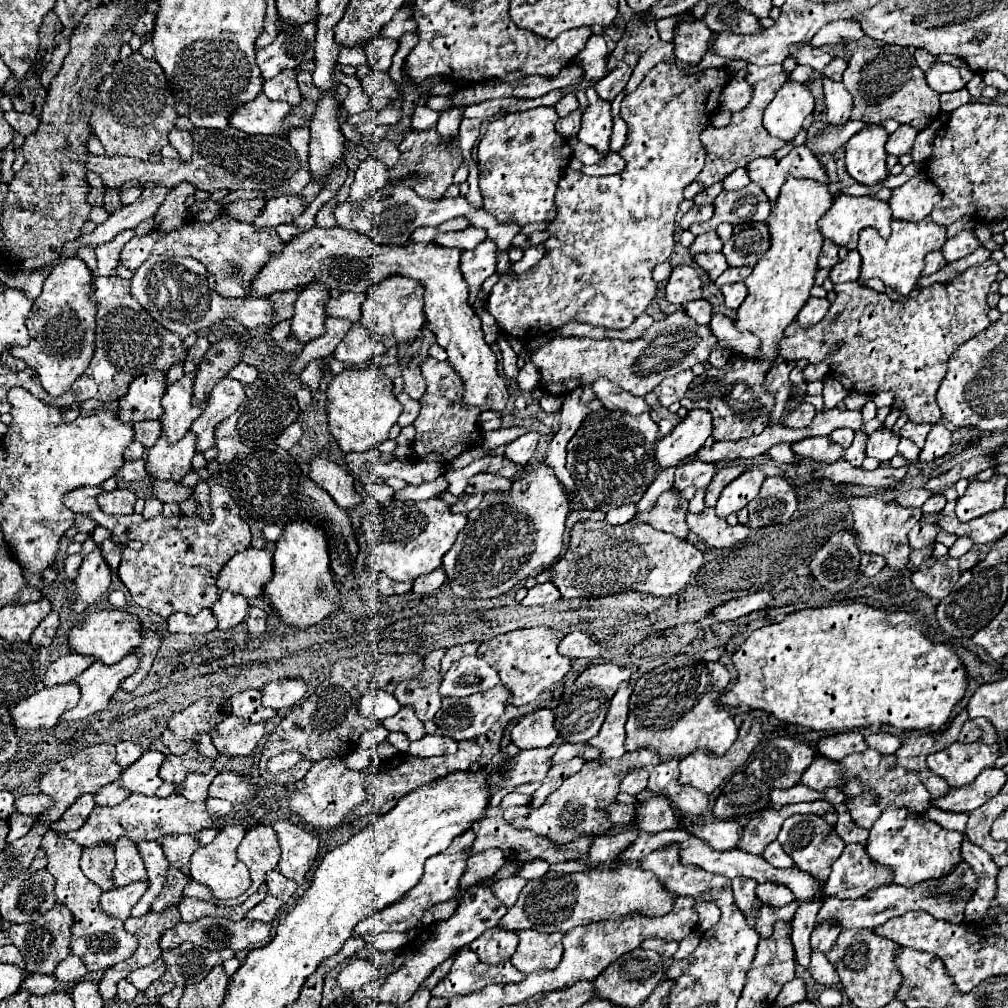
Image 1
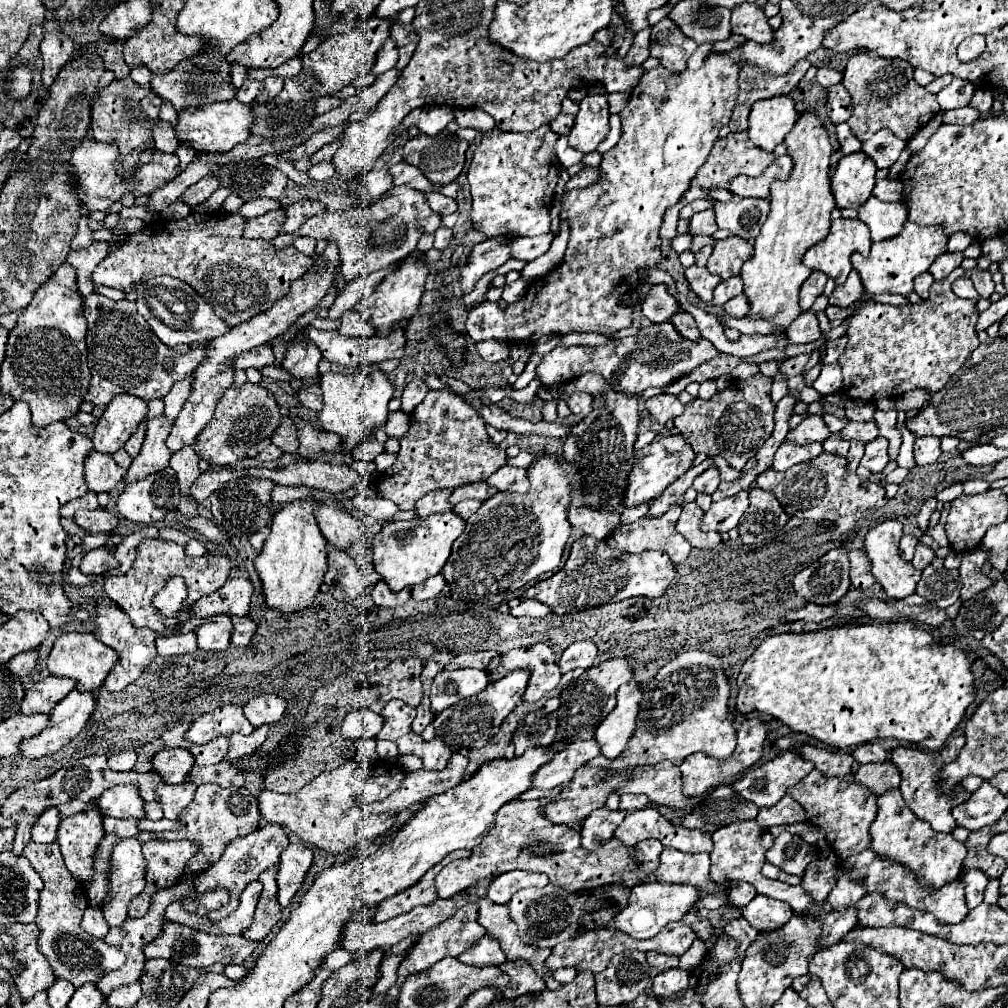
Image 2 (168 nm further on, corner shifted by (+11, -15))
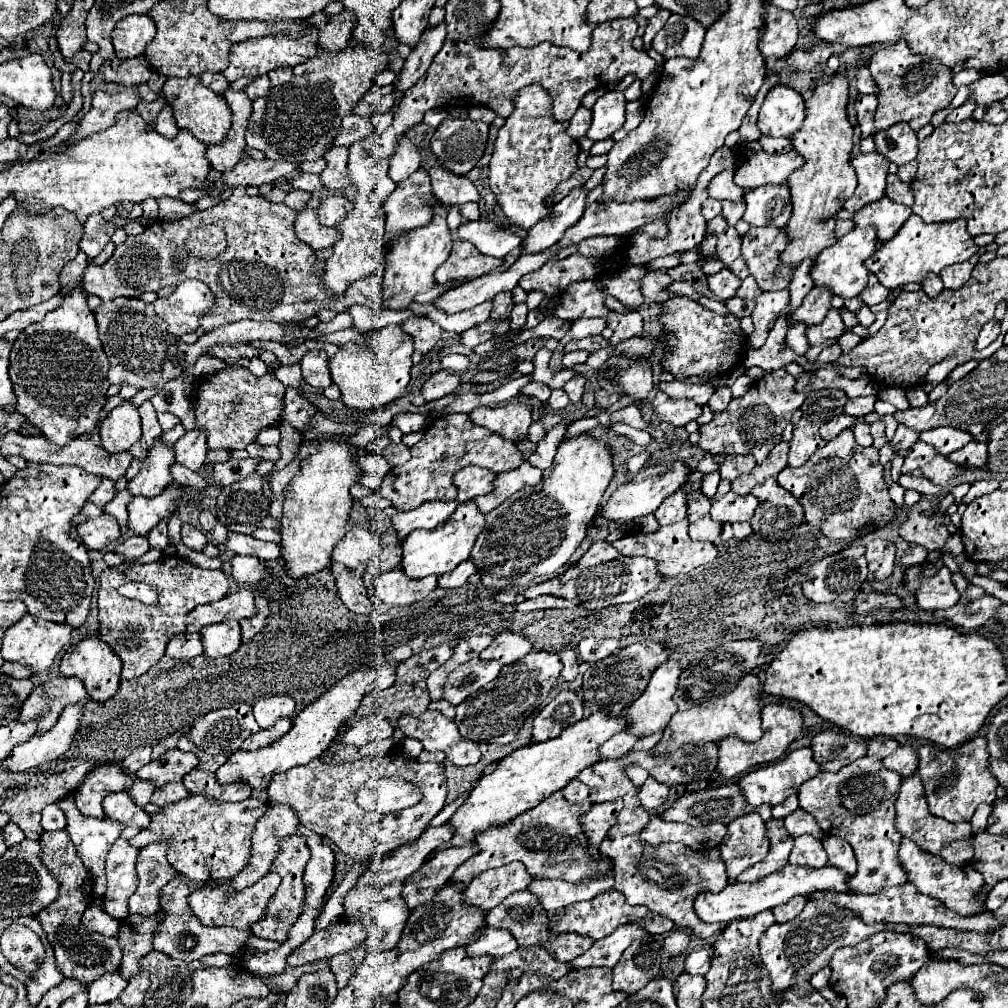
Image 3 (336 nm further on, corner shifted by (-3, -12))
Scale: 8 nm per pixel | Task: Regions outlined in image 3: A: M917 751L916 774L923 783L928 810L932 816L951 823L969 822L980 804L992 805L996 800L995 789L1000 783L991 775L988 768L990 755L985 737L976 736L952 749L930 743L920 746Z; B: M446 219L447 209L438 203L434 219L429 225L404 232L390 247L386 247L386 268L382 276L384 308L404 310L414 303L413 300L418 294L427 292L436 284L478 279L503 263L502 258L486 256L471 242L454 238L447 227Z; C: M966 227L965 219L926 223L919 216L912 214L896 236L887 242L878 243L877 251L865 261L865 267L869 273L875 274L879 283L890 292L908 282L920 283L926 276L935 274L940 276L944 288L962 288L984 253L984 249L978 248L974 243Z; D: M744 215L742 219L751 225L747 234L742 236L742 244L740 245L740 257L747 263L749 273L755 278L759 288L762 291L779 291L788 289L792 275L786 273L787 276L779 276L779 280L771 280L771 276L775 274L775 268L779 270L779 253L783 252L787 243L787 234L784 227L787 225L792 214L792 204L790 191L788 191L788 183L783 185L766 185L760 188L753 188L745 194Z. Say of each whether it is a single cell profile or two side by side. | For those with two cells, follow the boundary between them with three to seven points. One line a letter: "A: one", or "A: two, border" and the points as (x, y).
A: one
B: two, border (454, 238), (447, 257), (434, 272), (436, 283)
C: two, border (979, 248), (967, 259), (952, 263), (938, 275)
D: two, border (751, 227), (771, 225), (783, 229)

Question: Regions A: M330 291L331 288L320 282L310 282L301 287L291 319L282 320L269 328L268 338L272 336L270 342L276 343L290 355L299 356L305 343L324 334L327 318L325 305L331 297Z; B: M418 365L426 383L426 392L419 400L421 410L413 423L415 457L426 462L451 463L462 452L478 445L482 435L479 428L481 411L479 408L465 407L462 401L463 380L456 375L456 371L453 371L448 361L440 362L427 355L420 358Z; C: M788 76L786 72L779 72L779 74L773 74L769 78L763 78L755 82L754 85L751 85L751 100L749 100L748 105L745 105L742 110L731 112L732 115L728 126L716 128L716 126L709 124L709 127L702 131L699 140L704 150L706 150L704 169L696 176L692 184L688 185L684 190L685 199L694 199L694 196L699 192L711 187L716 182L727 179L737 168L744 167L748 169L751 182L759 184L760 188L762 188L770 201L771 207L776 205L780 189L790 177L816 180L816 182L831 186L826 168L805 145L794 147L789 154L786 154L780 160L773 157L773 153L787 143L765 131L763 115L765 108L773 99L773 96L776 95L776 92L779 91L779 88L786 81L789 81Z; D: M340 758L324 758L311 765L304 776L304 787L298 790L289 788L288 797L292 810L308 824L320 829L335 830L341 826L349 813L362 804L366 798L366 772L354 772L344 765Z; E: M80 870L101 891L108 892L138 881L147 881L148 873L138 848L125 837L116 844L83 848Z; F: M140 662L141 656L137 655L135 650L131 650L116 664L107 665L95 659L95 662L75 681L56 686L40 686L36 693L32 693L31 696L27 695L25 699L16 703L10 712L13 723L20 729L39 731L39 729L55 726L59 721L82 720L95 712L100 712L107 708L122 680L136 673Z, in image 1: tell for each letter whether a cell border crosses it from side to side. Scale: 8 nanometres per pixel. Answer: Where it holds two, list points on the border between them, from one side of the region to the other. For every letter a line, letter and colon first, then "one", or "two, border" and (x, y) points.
A: two, border (291, 319), (290, 331), (298, 339), (305, 342)
B: one
C: two, border (772, 156), (756, 157), (746, 166)
D: one
E: two, border (113, 845), (114, 866), (112, 882), (115, 886)
F: two, border (75, 680), (79, 688), (79, 699), (59, 720)

